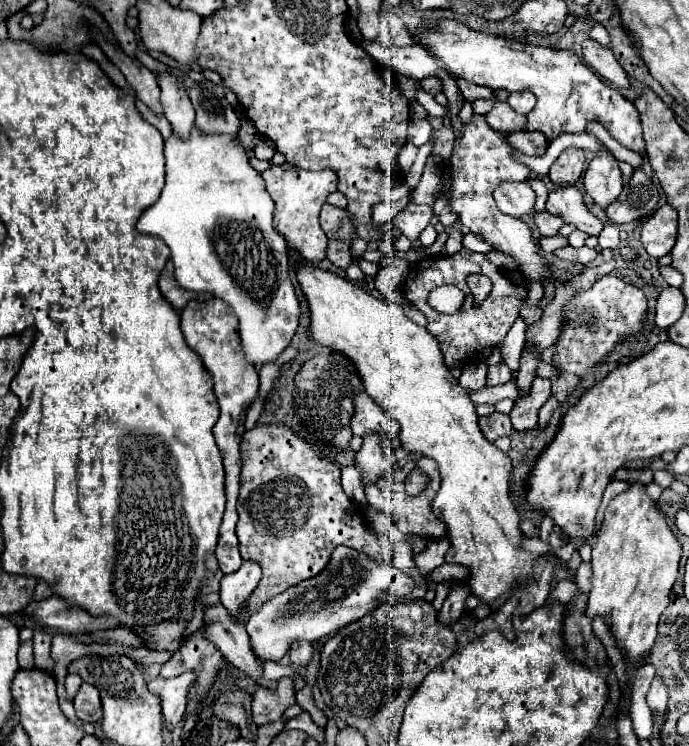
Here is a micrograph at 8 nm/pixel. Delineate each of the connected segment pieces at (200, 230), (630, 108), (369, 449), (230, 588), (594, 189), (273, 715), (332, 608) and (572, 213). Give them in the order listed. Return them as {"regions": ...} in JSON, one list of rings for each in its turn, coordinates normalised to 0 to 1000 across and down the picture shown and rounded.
{"regions":[[[[286,170],[274,189],[263,189],[248,181],[239,189],[239,213],[242,245],[231,267],[202,291],[199,307],[239,323],[248,336],[254,377],[260,385],[280,393],[306,393],[341,417],[356,484],[367,492],[402,484],[428,449],[437,414],[419,374],[419,334],[411,315],[396,310],[399,272],[382,253],[379,235],[361,221],[358,205],[344,186],[335,192],[335,186],[318,186],[318,181],[295,181]]],[[[617,25],[611,28],[608,39],[608,60],[626,68],[634,79],[640,79],[649,92],[663,103],[675,106],[689,114],[704,114],[716,122],[736,119],[736,122],[771,122],[779,130],[779,141],[771,154],[765,154],[768,168],[765,176],[785,176],[794,181],[797,189],[803,189],[814,178],[846,178],[852,165],[869,162],[878,168],[878,173],[907,197],[936,205],[936,192],[933,192],[933,178],[930,178],[930,165],[927,165],[927,151],[919,138],[913,138],[896,119],[884,117],[875,111],[846,82],[835,68],[814,68],[803,63],[785,63],[785,60],[771,60],[771,58],[753,58],[742,55],[733,50],[721,47],[707,47],[698,42],[681,39],[675,31],[666,31],[660,25]]],[[[550,583],[527,588],[527,599],[515,610],[515,623],[521,626],[527,650],[541,650],[556,642],[567,621],[573,621],[573,610],[565,599],[565,588],[550,588]]],[[[356,749],[341,768],[324,771],[318,798],[332,824],[341,824],[347,811],[353,811],[353,806],[370,792],[376,776],[379,776],[379,760],[373,752],[364,749]]],[[[875,194],[869,205],[864,205],[861,216],[852,221],[846,237],[849,259],[875,280],[881,272],[890,272],[904,253],[904,237],[890,205]]],[[[419,908],[405,910],[405,921],[399,926],[388,926],[376,921],[367,929],[367,958],[364,966],[370,972],[385,972],[408,964],[411,953],[428,942],[428,924]]],[[[489,733],[475,755],[475,760],[434,784],[419,787],[417,792],[399,798],[388,808],[382,808],[358,832],[358,849],[364,854],[364,867],[370,867],[370,878],[393,886],[405,886],[417,878],[422,862],[428,859],[425,849],[390,843],[382,846],[382,838],[478,838],[478,851],[498,843],[501,838],[536,824],[547,808],[556,803],[559,792],[570,795],[585,787],[585,795],[594,798],[599,790],[599,776],[559,755],[533,749],[530,741],[521,741],[507,733]]],[[[837,251],[803,253],[803,259],[797,259],[794,264],[794,283],[820,294],[820,299],[832,299],[852,315],[869,315],[875,307],[875,299],[849,277],[846,261]]]]}

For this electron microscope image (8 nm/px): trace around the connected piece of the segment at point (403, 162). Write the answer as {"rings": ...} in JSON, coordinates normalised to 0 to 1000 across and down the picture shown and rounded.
{"rings":[[[591,192],[591,194],[582,200],[582,205],[579,205],[579,227],[582,227],[585,232],[594,232],[597,221],[599,221],[599,216],[602,216],[602,205],[605,205],[605,200],[602,200],[597,192]]]}

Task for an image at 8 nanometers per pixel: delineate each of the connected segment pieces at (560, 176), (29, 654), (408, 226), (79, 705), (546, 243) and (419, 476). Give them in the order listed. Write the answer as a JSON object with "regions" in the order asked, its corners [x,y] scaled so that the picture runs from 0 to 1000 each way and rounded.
{"regions":[[[[823,200],[800,221],[797,237],[808,248],[829,248],[846,235],[846,227],[849,227],[846,202],[843,200]]],[[[45,859],[42,862],[30,862],[28,867],[28,891],[30,897],[48,897],[48,870],[45,870]]],[[[591,272],[579,288],[573,291],[573,304],[594,318],[594,323],[605,323],[608,312],[623,302],[628,291],[628,280],[620,275],[602,275],[602,272]]],[[[118,916],[112,932],[109,932],[109,956],[118,966],[126,966],[126,969],[141,969],[147,966],[147,934],[144,934],[144,926],[129,918],[129,916]]],[[[806,315],[806,318],[785,318],[785,331],[788,331],[791,339],[803,339],[803,336],[820,331],[820,328],[826,328],[826,326],[823,326],[823,318],[817,318],[817,315]]],[[[597,631],[597,634],[591,637],[591,645],[588,645],[588,658],[591,658],[594,664],[605,664],[605,661],[611,661],[611,658],[617,655],[617,650],[620,650],[620,639],[617,639],[614,634]]]]}

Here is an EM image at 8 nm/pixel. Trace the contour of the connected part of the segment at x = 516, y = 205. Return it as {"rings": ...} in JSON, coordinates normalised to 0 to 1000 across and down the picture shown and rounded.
{"rings":[[[727,245],[718,253],[718,269],[730,286],[762,291],[774,286],[776,256],[768,245]]]}

